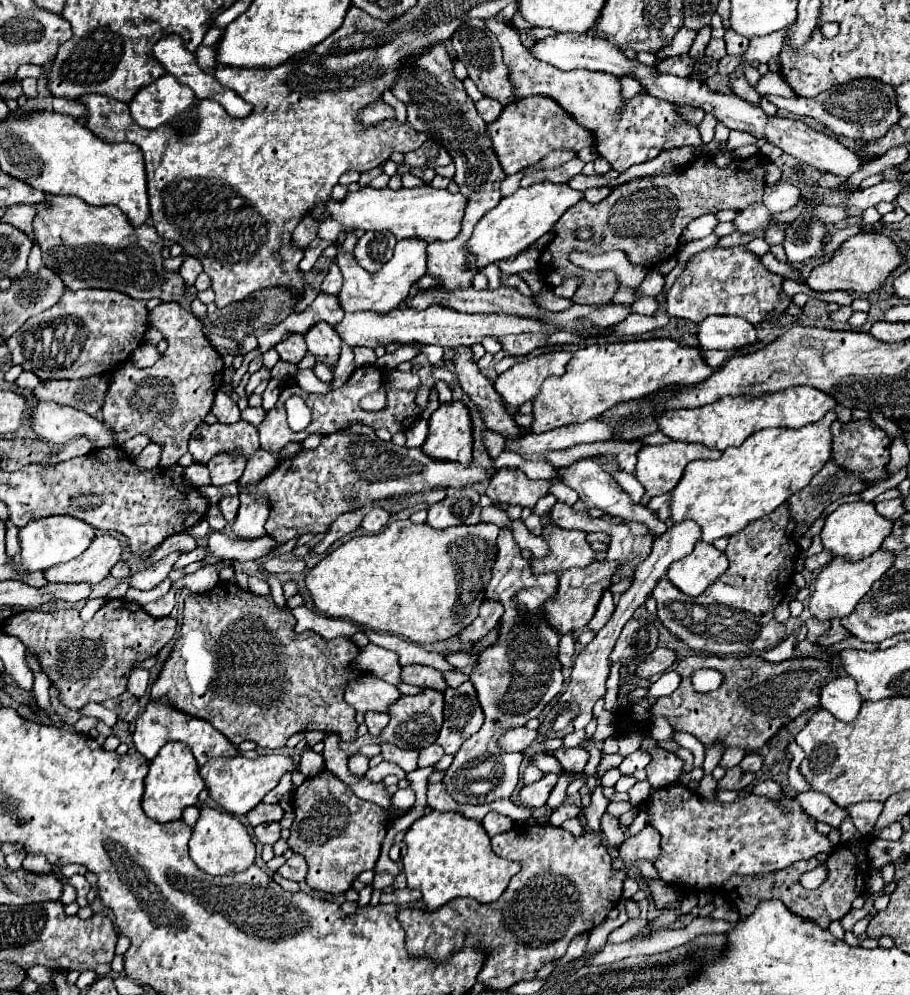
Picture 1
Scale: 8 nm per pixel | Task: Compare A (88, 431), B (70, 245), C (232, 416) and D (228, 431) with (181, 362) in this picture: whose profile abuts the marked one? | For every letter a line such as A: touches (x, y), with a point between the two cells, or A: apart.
A: touches (112, 431)
B: touches (169, 301)
C: touches (213, 399)
D: touches (191, 435)

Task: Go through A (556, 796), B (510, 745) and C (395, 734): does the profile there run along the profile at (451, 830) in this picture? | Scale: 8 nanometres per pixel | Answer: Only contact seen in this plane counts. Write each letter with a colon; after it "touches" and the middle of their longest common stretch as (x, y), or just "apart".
A: apart
B: apart
C: apart

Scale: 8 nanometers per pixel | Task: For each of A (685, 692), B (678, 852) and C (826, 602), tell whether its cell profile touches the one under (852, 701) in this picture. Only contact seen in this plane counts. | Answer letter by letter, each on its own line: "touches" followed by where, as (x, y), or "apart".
A: touches (821, 687)
B: apart
C: apart

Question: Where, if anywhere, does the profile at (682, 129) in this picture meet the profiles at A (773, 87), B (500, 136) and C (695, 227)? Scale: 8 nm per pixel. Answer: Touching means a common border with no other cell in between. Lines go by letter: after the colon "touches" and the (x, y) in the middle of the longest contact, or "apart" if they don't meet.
A: apart
B: touches (564, 109)
C: apart

